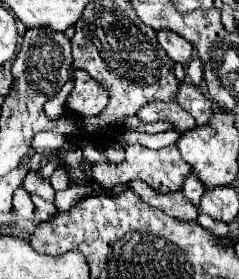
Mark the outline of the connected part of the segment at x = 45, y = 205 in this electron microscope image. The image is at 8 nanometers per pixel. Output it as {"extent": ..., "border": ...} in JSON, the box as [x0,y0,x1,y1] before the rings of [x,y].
{"extent":[32,196,56,222],"border":[[[32,196],[36,208],[38,208],[38,220],[44,222],[44,220],[50,220],[54,214],[56,214],[56,206],[52,202],[46,202],[42,200],[40,196]]]}

